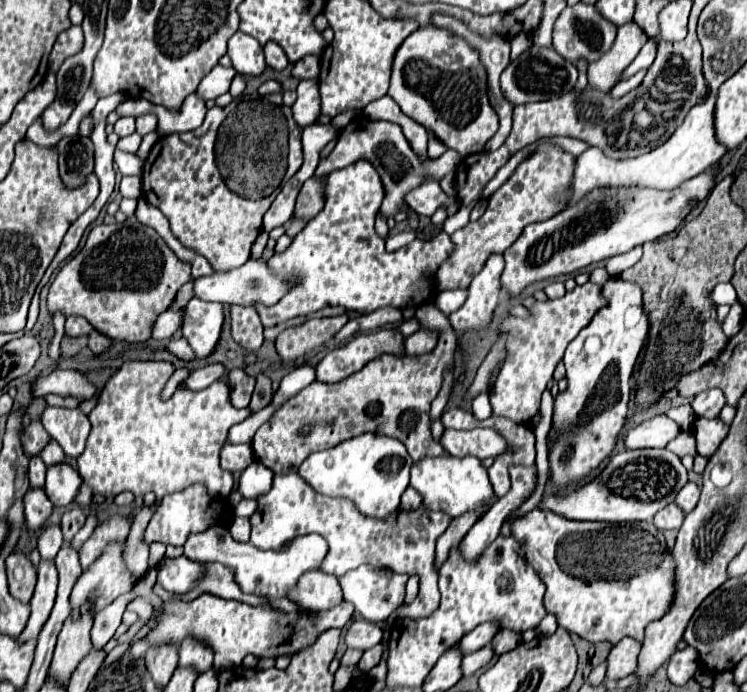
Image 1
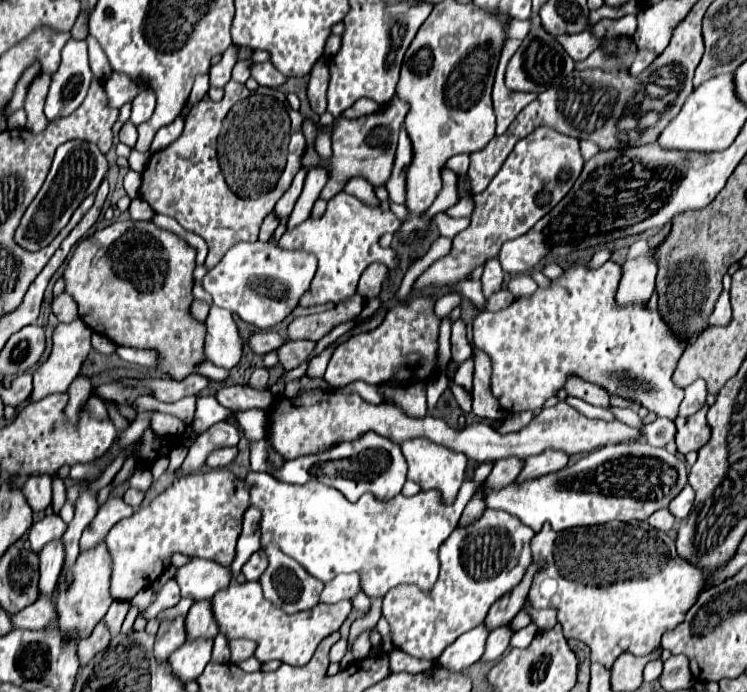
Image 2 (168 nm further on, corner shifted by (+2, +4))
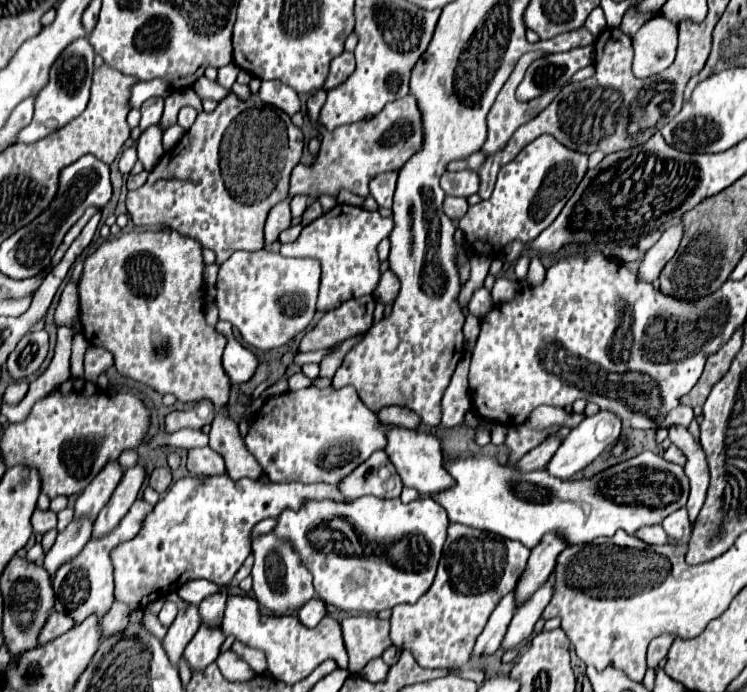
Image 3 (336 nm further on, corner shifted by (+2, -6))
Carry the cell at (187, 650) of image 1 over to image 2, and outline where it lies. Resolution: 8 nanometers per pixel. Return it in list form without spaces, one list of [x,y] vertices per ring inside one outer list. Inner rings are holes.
[[[210,600],[208,602],[194,602],[188,616],[186,616],[186,638],[196,640],[196,638],[216,638],[218,626],[214,622],[212,610],[210,610]]]

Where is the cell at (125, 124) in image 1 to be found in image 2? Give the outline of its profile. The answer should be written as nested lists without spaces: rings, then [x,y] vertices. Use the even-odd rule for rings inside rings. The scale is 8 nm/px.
[[[126,122],[122,128],[120,128],[120,132],[118,132],[118,138],[120,138],[120,142],[124,142],[124,144],[128,144],[128,146],[134,146],[136,144],[136,126],[132,124],[132,122]]]

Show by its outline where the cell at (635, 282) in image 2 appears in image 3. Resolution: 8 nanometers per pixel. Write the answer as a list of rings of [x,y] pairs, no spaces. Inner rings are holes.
[[[676,222],[674,226],[666,228],[666,232],[662,234],[662,238],[646,252],[646,256],[640,262],[640,278],[652,282],[654,278],[658,278],[660,270],[664,268],[664,264],[676,254],[680,240],[682,240],[682,222]]]

